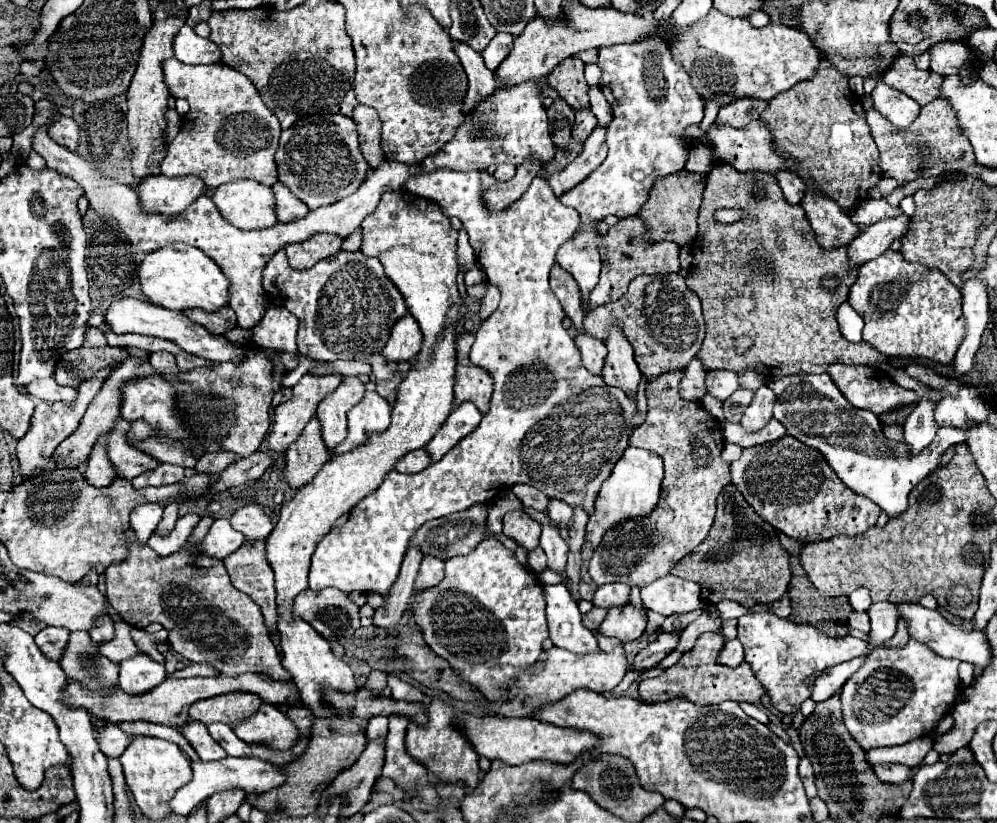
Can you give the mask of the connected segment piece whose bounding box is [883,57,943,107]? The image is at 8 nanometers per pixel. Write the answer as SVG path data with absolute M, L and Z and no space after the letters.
M897 57L893 67L885 71L885 83L899 89L901 93L915 99L921 107L937 99L939 87L941 87L941 75L933 71L921 71L915 67L915 61L911 57Z

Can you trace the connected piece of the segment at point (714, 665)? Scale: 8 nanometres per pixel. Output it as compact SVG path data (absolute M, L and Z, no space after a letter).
M703 633L697 639L695 649L689 653L683 653L677 665L665 669L665 673L655 679L645 679L639 683L639 699L643 703L661 703L667 699L689 699L695 705L715 705L729 699L757 703L765 695L765 691L761 683L755 679L751 667L745 661L737 669L729 669L717 663L717 655L723 649L723 643L725 641L721 639L721 635Z

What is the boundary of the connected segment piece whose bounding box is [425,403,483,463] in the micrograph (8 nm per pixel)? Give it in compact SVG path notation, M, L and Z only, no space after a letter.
M461 403L461 407L451 411L447 421L437 431L437 435L425 445L431 463L441 461L449 449L453 449L465 435L475 431L481 423L481 417L483 415L477 411L477 407L473 407L473 403Z

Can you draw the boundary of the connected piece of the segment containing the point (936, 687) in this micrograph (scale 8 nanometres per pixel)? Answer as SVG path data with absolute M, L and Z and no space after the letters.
M913 639L903 649L871 651L841 691L847 731L863 749L905 745L921 735L931 735L935 723L951 713L959 697L957 667L957 659L943 659Z

